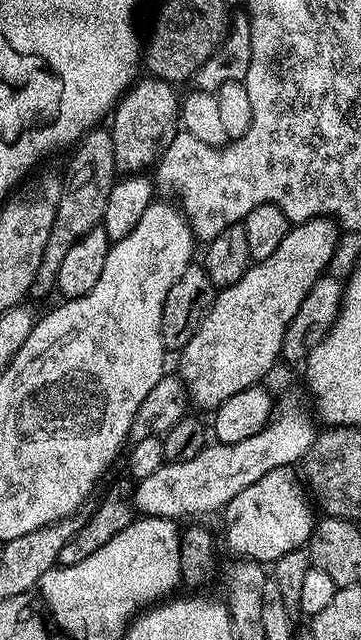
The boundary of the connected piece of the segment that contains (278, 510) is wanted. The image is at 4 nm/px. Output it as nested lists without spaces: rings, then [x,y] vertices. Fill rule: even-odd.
[[[290,465],[277,467],[267,475],[261,475],[257,483],[245,487],[245,491],[241,491],[241,495],[234,497],[222,510],[223,541],[229,552],[236,553],[236,558],[274,563],[283,555],[308,544],[317,522],[316,515],[311,514],[310,504],[300,474]]]

